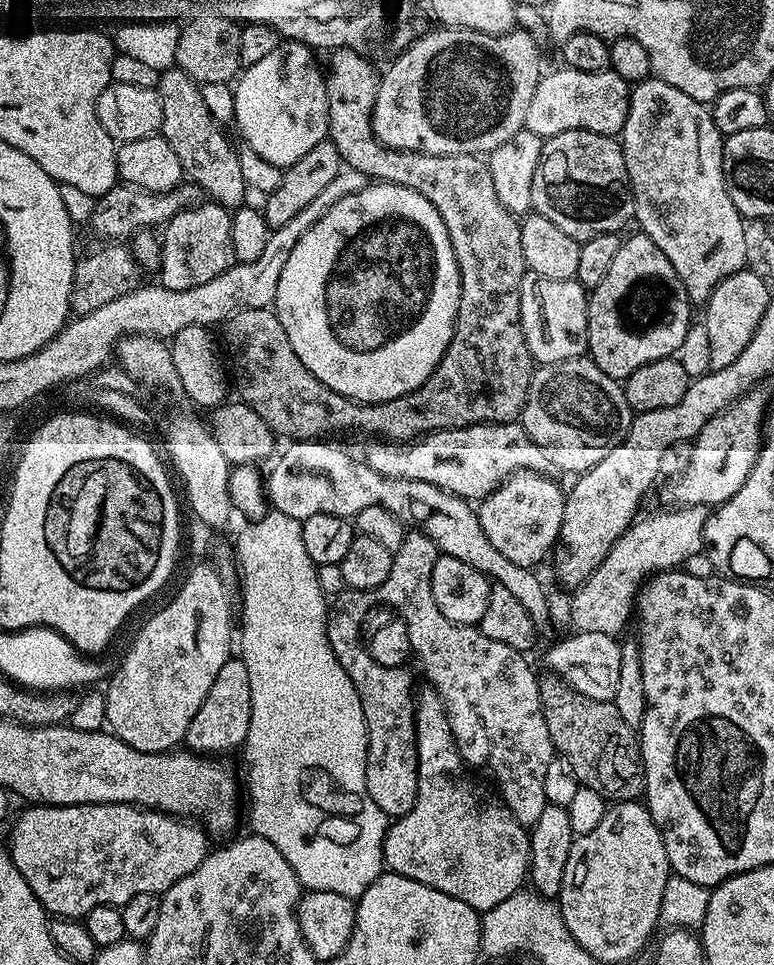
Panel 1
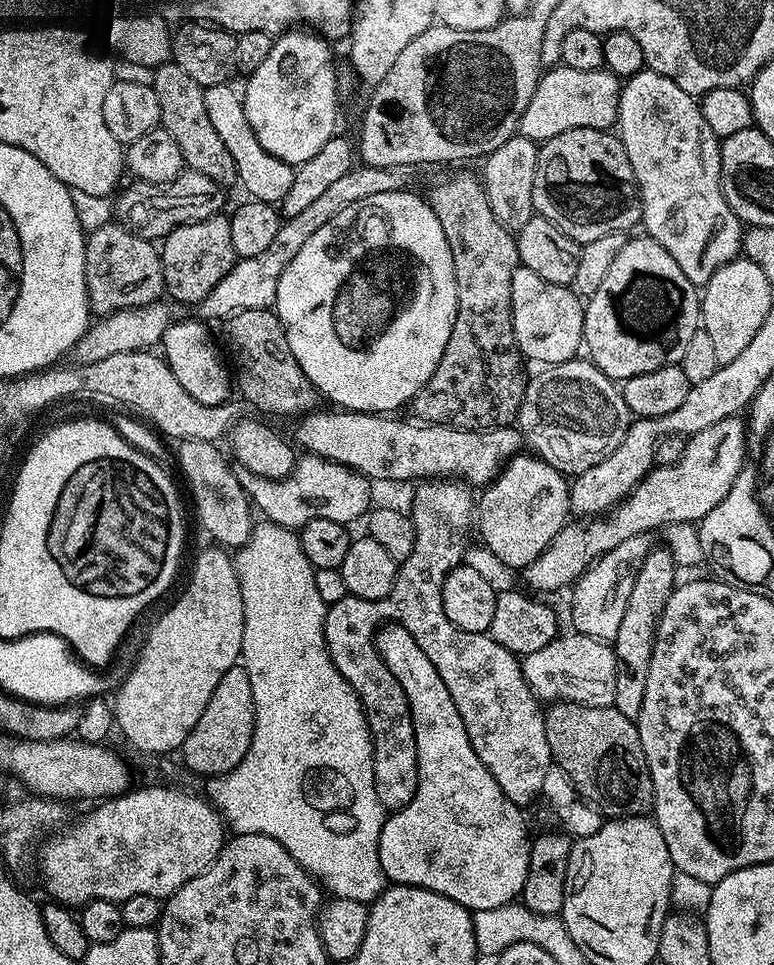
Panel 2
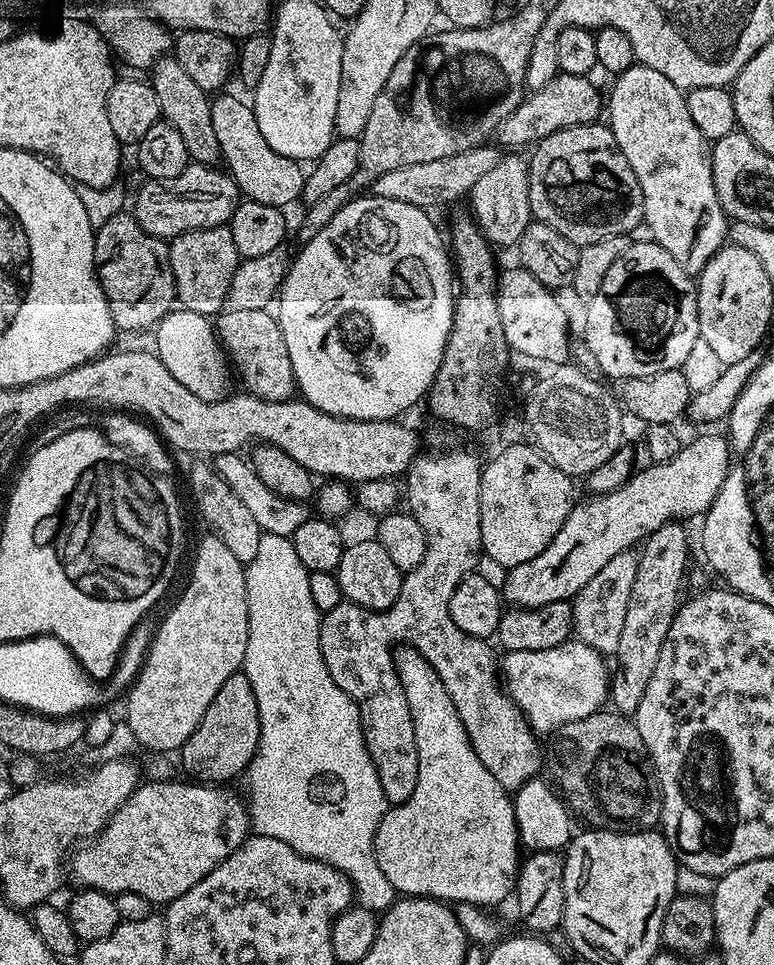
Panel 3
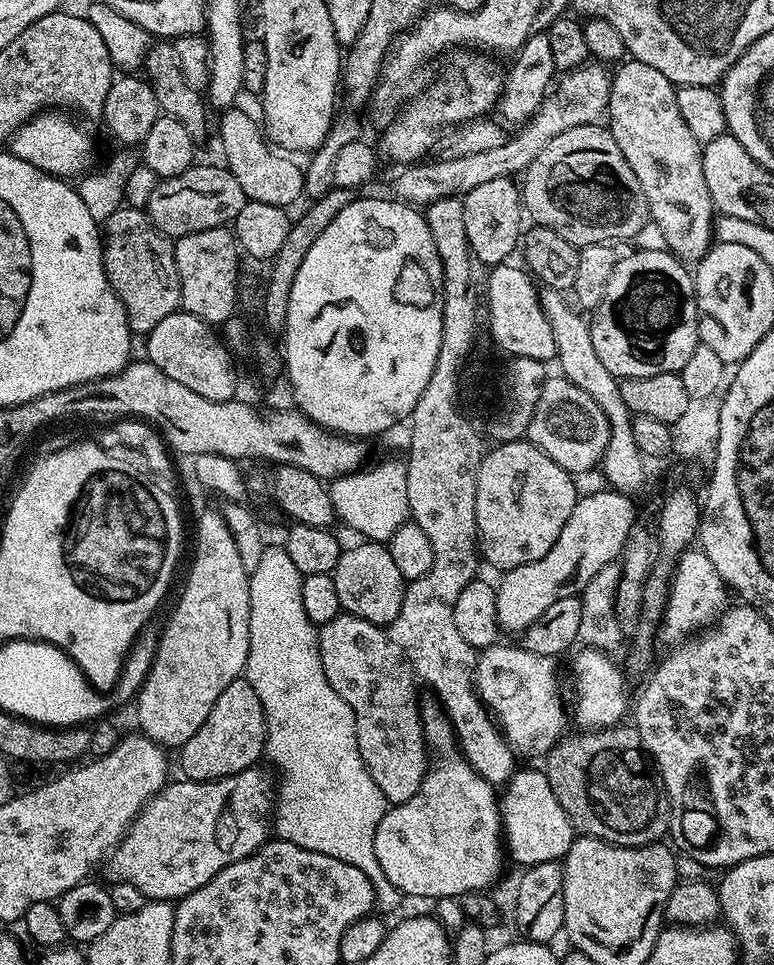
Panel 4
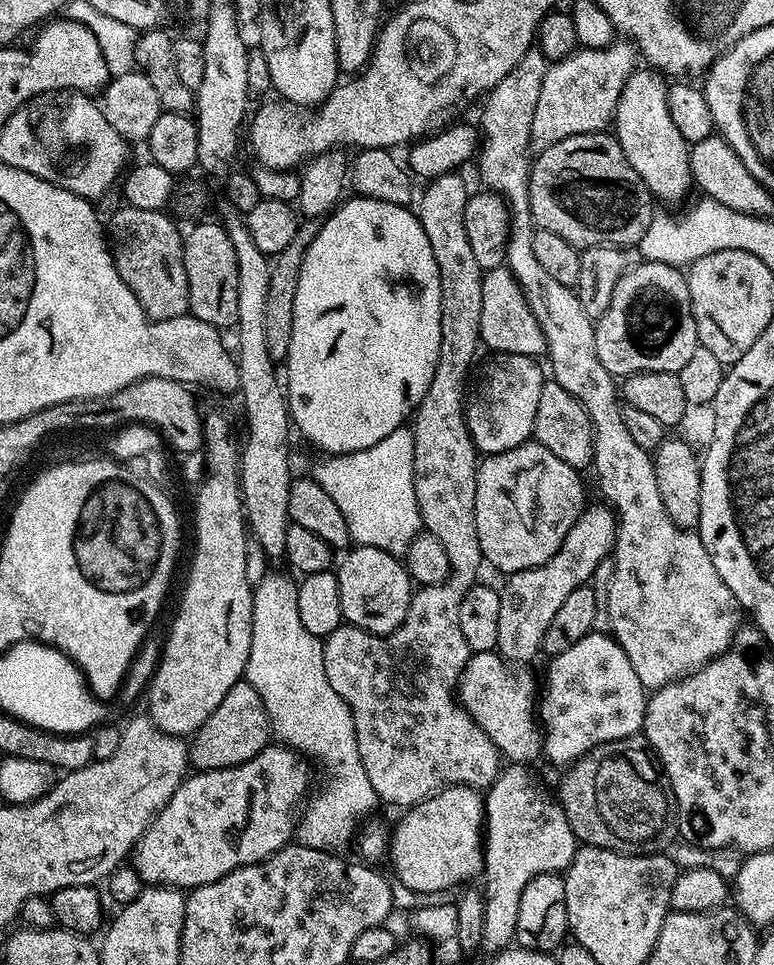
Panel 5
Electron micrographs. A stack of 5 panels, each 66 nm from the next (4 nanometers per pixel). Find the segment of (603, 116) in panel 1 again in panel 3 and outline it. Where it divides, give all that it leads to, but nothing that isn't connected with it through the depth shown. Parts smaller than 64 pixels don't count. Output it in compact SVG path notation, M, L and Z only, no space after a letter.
M574 74L553 76L546 86L525 95L523 102L496 127L495 143L508 150L520 150L523 144L535 145L563 128L597 123L602 116L602 92L600 96L592 82L589 77Z

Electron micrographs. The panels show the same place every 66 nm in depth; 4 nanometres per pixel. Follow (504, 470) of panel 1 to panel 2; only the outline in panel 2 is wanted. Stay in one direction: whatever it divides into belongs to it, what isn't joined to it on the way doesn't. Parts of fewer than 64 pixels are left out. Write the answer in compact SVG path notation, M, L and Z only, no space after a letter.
M317 410L299 417L295 421L295 443L301 449L304 447L305 453L352 468L372 482L455 478L469 486L487 486L522 448L522 437L516 426L465 430L411 419L392 420L396 418L374 412L328 411L332 412Z

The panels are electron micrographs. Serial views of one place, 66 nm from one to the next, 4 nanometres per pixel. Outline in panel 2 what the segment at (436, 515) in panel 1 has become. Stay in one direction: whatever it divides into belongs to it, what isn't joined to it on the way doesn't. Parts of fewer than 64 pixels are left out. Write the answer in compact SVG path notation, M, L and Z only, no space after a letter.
M311 454L301 455L294 470L278 480L264 479L251 474L250 470L237 463L233 465L232 473L238 478L239 485L247 493L255 509L259 513L261 511L269 523L282 525L292 531L299 530L306 522L314 521L316 518L352 526L360 515L361 519L369 511L373 503L373 485L367 476L332 460Z

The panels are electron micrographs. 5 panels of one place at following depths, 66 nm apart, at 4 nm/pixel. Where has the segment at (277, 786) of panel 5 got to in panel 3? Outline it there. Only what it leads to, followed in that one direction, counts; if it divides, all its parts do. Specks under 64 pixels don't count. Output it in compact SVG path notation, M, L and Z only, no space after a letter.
M156 780L153 784L144 782L135 788L104 828L85 843L88 845L80 849L77 847L71 853L72 876L77 880L77 885L109 894L142 894L142 898L149 900L153 906L166 906L174 898L186 894L190 886L202 882L202 878L206 878L214 866L218 866L239 844L248 839L248 809L239 795L236 797L234 793L227 792L229 789L224 786L209 786L203 782L187 783Z

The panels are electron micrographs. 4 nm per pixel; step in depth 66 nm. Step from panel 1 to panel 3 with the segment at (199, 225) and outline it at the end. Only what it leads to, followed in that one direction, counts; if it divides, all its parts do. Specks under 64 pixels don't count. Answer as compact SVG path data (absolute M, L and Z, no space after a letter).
M226 226L190 230L170 241L168 253L179 307L185 312L202 314L209 318L223 312L228 303L230 282L242 259L238 254L238 246L234 246L232 231Z

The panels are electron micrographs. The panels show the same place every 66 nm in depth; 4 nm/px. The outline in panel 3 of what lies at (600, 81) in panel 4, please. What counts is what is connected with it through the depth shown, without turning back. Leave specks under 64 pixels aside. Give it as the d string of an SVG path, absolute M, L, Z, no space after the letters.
M496 146L471 148L462 154L450 154L450 158L434 158L434 162L418 162L414 166L398 166L398 170L386 170L386 174L371 181L371 195L378 198L394 198L394 202L410 202L425 210L433 210L439 204L448 204L451 200L467 197L474 182L490 170L500 160L501 149Z

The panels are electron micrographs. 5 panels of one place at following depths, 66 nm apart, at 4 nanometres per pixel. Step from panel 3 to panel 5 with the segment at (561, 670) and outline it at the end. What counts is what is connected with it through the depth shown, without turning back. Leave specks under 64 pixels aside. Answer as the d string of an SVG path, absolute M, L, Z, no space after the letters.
M472 652L468 658L467 666L460 671L458 681L458 703L478 727L486 730L491 738L492 745L505 761L514 764L531 765L532 760L540 760L542 756L542 732L538 727L538 680L528 673L524 666L513 666L505 660L499 652Z

